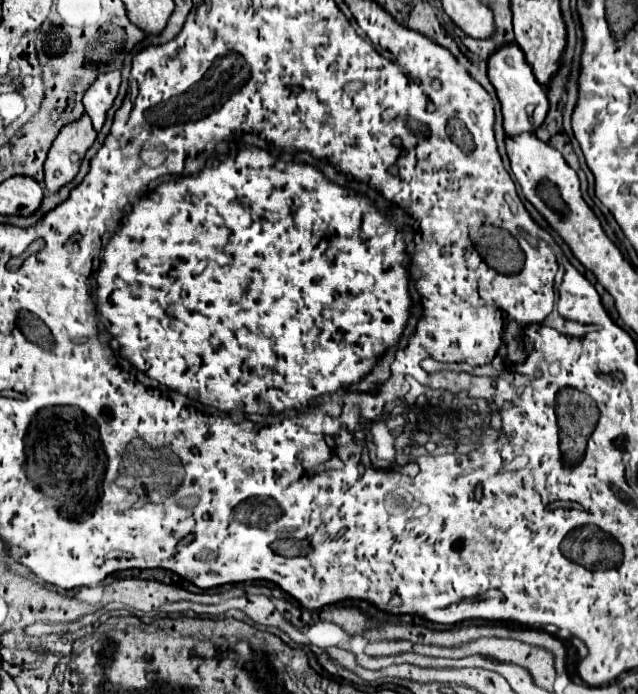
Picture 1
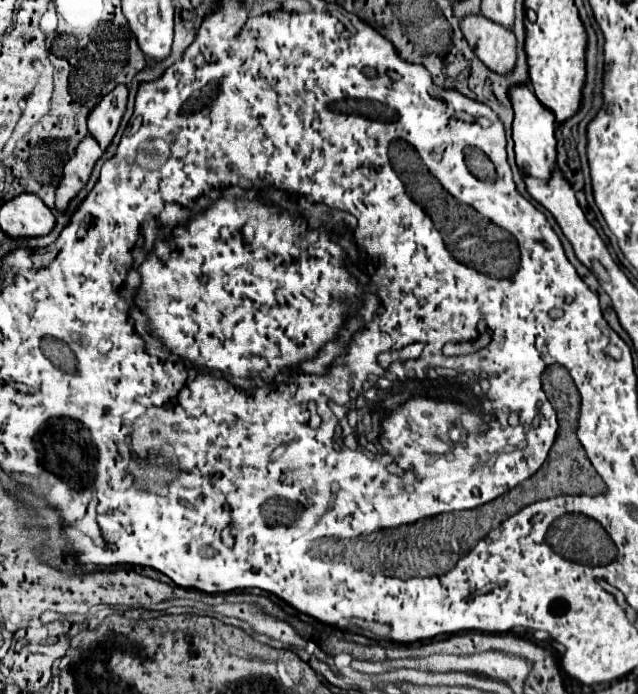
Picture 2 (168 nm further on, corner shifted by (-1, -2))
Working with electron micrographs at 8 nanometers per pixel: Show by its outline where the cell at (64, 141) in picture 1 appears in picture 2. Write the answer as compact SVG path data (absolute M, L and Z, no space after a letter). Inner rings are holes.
M87 136L79 146L77 146L77 152L75 156L65 164L65 170L63 170L63 180L57 188L57 210L59 212L65 212L71 198L75 198L83 186L89 182L89 176L93 172L93 166L95 162L103 156L99 144Z

